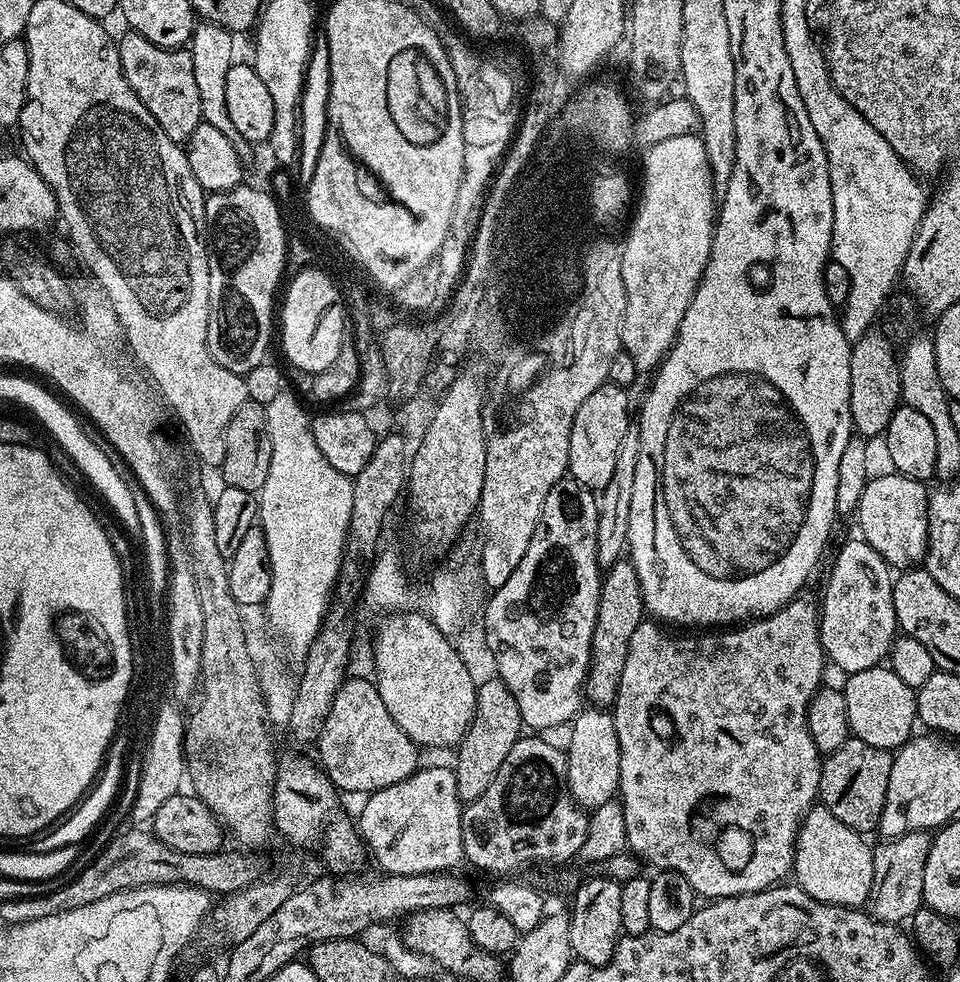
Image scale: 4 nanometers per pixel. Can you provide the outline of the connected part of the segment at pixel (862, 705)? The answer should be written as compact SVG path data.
M877 666L870 670L858 670L847 677L848 680L842 684L842 691L846 698L846 718L848 719L848 731L855 739L862 742L870 742L870 746L878 746L889 750L898 750L907 744L914 735L917 727L916 718L916 693L913 688L906 686L898 674L894 674L891 667Z

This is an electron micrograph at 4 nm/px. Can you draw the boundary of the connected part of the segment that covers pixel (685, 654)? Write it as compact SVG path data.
M801 594L786 607L778 609L773 616L753 618L723 630L680 634L684 636L675 636L672 632L675 631L655 619L641 620L630 638L630 646L626 650L626 666L622 666L616 702L610 712L616 724L621 754L618 801L624 815L627 851L645 865L653 864L656 870L667 870L686 878L697 897L709 901L764 892L767 888L777 887L787 881L784 880L787 876L789 879L796 858L796 835L800 832L800 823L820 795L822 754L818 746L814 746L814 738L810 738L808 729L808 704L812 695L822 687L820 679L824 676L824 664L826 665L824 647L820 641L820 609L815 599L812 601L807 594Z

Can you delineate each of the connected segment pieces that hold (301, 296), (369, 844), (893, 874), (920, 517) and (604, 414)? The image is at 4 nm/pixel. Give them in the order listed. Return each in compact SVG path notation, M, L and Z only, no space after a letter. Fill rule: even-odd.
M299 272L296 275L293 275L291 279L288 281L288 293L284 296L284 309L279 309L278 312L278 340L280 343L280 340L282 343L284 343L284 356L285 361L287 361L288 364L293 364L297 368L301 370L306 370L308 372L321 372L322 370L326 370L326 366L330 366L330 362L334 362L334 358L338 358L338 350L342 346L342 334L346 330L346 324L344 324L344 304L342 301L340 301L340 298L342 298L342 292L341 290L333 290L329 284L328 281L323 280L316 272Z
M436 764L433 768L417 767L415 774L402 782L394 782L394 786L386 786L382 790L371 793L360 812L358 831L360 839L367 851L376 859L376 864L387 875L410 876L414 874L430 874L431 872L451 872L459 864L465 863L464 843L460 823L464 817L462 801L456 786L456 774L451 767L443 768Z
M911 832L885 839L872 849L874 878L870 886L866 911L876 920L899 925L911 921L922 908L922 874L926 874L926 854L930 854L932 836L928 832Z
M891 474L892 476L873 475L868 481L866 490L862 490L862 498L858 509L860 516L859 535L872 549L879 554L893 569L907 570L923 561L930 539L930 521L928 519L929 489L921 481L912 480L909 476Z
M603 384L598 386L598 390L594 390L594 394L590 394L590 398L586 398L586 402L582 402L582 406L578 406L578 414L574 414L570 430L567 475L584 488L602 489L613 477L618 446L630 425L628 395L625 389L616 384Z

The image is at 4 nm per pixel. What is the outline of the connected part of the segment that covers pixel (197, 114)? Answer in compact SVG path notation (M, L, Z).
M131 30L125 33L124 37L119 37L118 47L122 74L126 82L130 82L130 90L134 90L142 106L146 106L150 114L154 114L166 138L186 142L202 123L202 102L198 98L191 51L184 48L154 46L154 42L142 38L142 34Z

